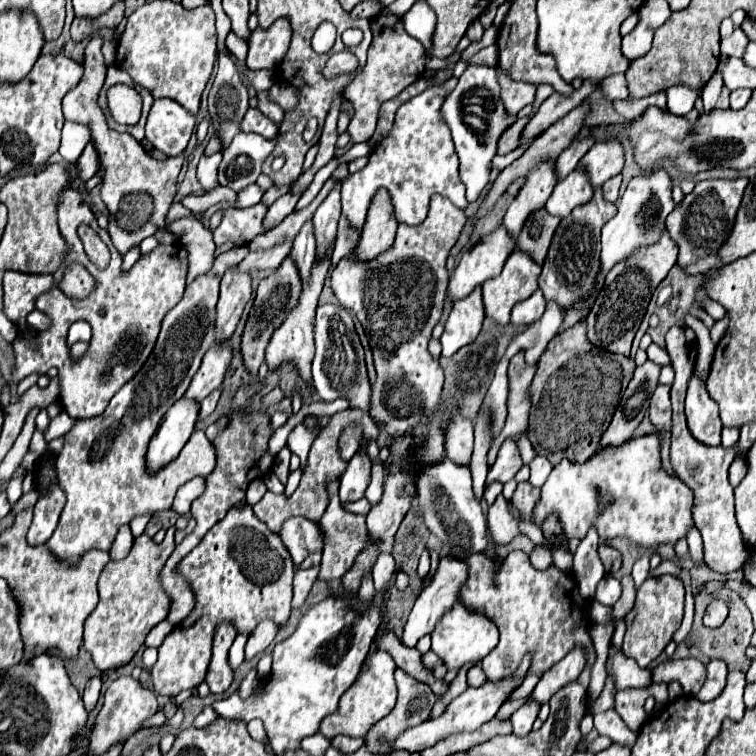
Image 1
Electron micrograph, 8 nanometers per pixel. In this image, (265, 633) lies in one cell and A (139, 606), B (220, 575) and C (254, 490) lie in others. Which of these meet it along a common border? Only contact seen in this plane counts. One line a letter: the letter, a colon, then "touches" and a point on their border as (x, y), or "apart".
A: apart
B: touches (262, 621)
C: apart

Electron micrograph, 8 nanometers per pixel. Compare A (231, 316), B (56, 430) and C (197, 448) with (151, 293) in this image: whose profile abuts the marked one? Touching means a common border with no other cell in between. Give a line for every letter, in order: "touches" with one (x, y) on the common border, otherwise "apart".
A: apart
B: touches (69, 415)
C: touches (142, 365)

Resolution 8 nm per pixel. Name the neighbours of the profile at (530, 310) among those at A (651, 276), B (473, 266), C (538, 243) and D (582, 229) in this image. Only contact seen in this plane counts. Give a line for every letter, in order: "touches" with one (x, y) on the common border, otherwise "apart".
A: apart
B: apart
C: apart
D: touches (543, 293)

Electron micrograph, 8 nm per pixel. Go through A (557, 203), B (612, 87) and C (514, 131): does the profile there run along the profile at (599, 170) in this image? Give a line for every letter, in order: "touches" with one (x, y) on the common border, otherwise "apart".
A: touches (588, 175)
B: apart
C: apart

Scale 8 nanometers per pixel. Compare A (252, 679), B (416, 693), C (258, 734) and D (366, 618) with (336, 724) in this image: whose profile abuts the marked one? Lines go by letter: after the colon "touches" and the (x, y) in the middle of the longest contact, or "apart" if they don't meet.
A: apart
B: touches (394, 705)
C: apart
D: touches (344, 691)

